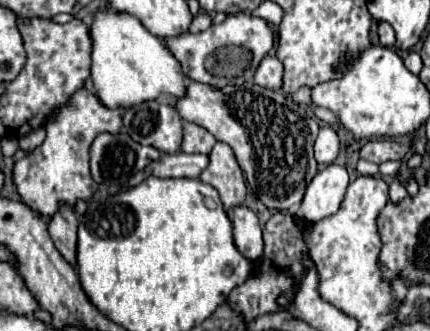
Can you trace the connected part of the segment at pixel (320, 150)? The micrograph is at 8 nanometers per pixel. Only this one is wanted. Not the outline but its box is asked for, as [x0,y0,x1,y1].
[315,126,339,166]

